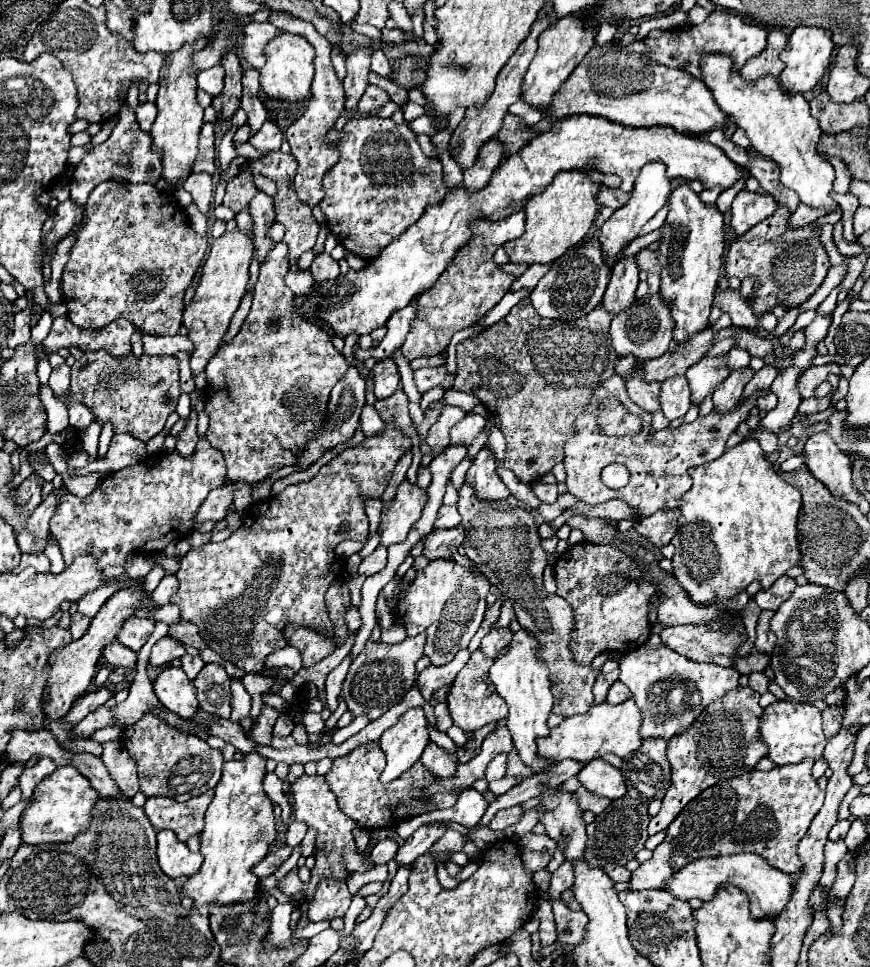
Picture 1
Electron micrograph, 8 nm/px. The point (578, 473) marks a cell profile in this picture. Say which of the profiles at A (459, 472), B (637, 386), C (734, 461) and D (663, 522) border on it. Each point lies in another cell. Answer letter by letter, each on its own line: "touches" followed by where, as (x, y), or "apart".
A: apart
B: touches (633, 400)
C: touches (691, 478)
D: touches (656, 511)

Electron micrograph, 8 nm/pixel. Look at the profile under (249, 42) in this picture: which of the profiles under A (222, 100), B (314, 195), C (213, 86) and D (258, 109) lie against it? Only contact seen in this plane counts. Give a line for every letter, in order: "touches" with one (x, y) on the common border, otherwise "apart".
A: touches (240, 58)
B: touches (275, 26)
C: apart
D: touches (251, 67)

